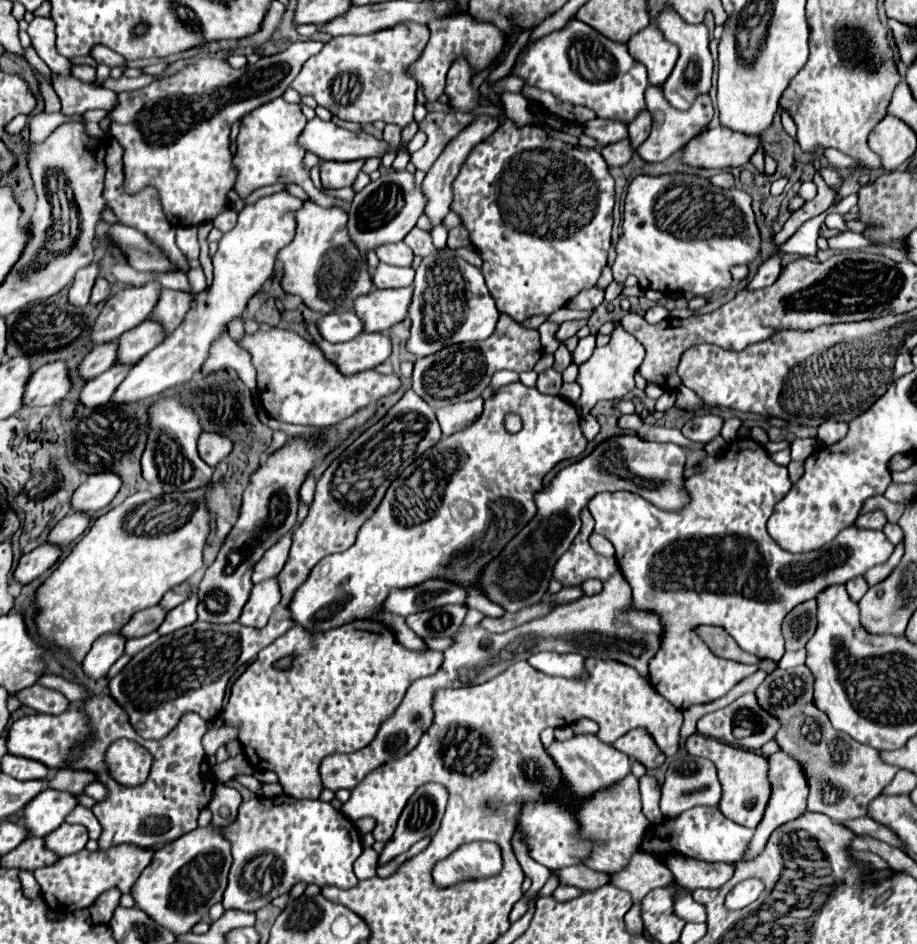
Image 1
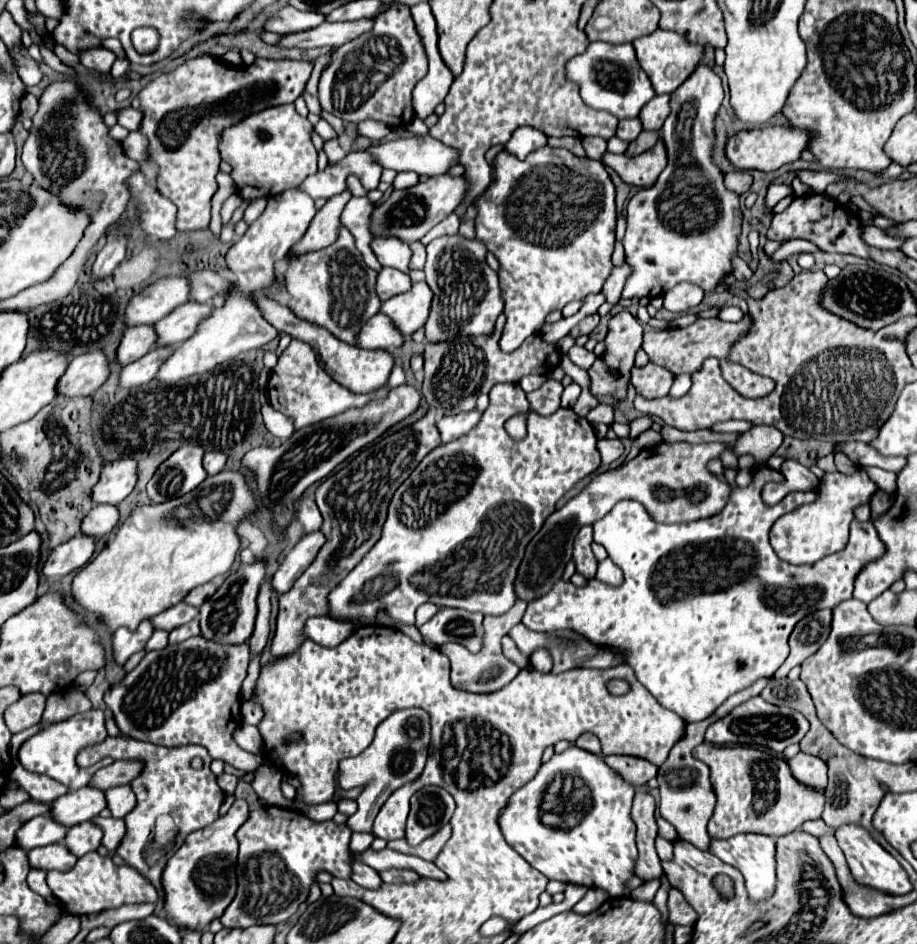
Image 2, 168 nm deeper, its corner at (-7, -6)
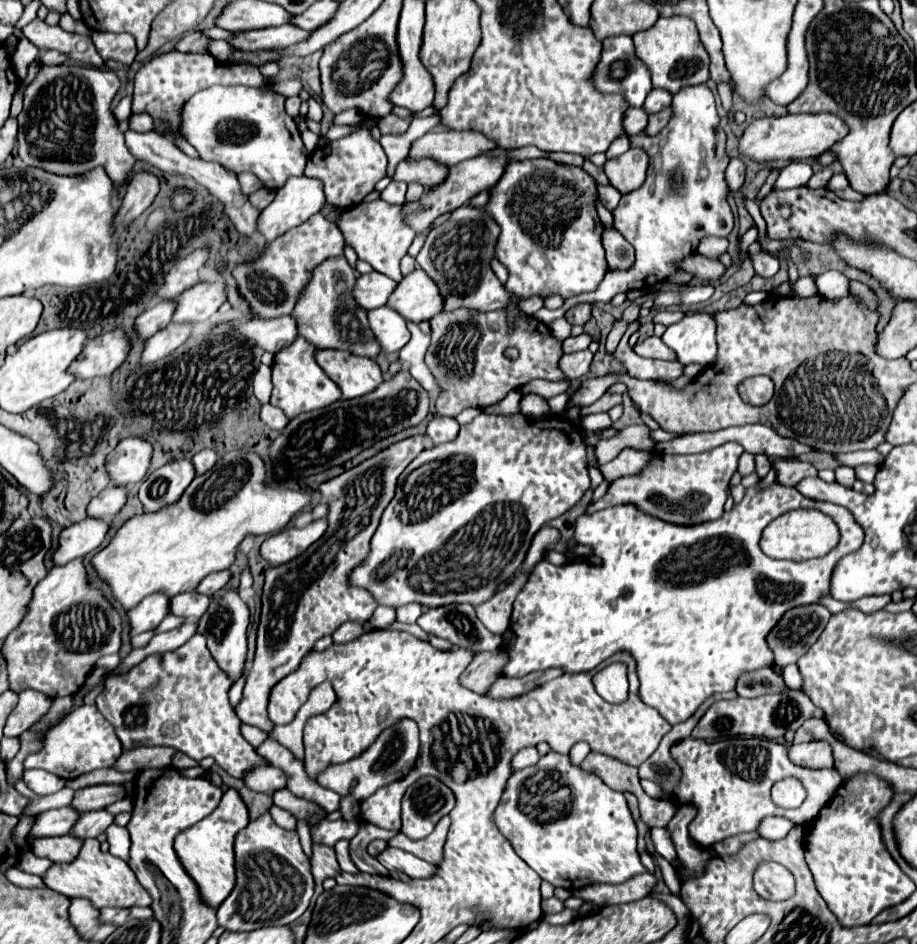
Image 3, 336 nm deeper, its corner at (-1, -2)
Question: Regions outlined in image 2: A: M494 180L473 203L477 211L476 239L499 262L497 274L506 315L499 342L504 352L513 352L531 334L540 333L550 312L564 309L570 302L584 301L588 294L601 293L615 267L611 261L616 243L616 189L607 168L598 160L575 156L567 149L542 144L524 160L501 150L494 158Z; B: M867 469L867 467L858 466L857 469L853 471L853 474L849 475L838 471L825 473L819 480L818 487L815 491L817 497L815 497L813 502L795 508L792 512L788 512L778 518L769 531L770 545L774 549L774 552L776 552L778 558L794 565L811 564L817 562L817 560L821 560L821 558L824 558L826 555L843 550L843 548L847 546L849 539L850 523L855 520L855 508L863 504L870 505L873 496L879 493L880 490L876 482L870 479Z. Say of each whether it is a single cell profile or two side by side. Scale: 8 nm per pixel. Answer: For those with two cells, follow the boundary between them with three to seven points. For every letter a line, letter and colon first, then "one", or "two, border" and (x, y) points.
A: one
B: one

